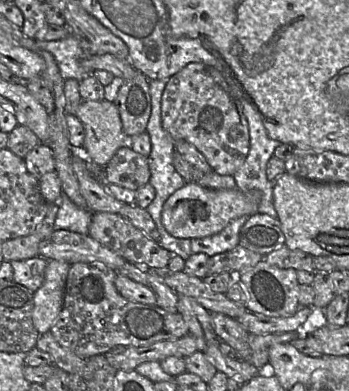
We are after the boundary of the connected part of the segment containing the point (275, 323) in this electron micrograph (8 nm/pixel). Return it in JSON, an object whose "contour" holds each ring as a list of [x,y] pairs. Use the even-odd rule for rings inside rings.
{"contour":[[[299,308],[289,317],[271,317],[247,310],[236,320],[250,334],[265,335],[296,331],[307,320],[309,314],[308,308]]]}

